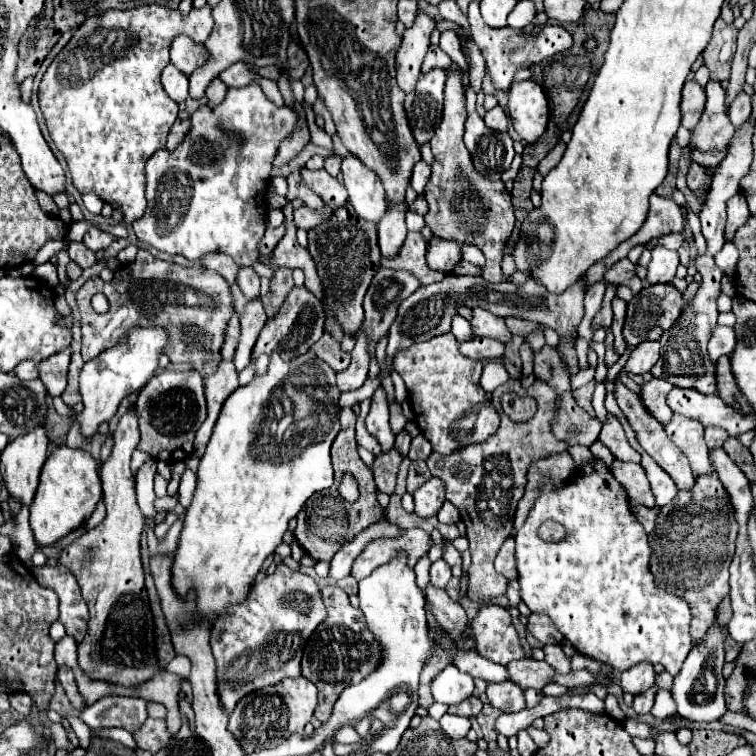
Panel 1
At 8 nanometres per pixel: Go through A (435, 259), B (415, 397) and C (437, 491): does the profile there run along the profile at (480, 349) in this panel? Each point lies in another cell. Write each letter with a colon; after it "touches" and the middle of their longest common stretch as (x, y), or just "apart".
A: apart
B: touches (467, 356)
C: apart

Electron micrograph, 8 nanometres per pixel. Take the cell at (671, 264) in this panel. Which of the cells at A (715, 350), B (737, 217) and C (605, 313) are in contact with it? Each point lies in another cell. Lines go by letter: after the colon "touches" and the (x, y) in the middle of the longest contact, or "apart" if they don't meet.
A: apart
B: apart
C: apart

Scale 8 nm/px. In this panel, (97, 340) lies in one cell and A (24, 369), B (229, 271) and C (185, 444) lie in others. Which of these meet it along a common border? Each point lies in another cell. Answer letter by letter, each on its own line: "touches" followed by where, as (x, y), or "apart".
A: apart
B: touches (216, 272)
C: touches (195, 369)

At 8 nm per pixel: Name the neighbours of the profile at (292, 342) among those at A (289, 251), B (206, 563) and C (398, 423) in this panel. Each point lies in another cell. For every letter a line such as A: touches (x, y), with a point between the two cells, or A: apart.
A: touches (312, 292)
B: touches (288, 360)
C: apart

